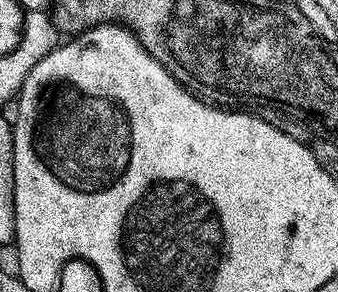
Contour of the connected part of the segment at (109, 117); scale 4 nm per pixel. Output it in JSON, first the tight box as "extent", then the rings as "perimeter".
{"extent":[32,80,138,196],"perimeter":[[[52,80],[44,84],[40,92],[40,108],[36,108],[36,117],[32,119],[32,152],[36,152],[36,160],[44,164],[44,172],[60,184],[60,188],[69,188],[76,196],[104,196],[104,192],[112,192],[118,185],[125,184],[133,175],[134,156],[138,154],[136,148],[136,127],[132,124],[132,112],[128,112],[128,104],[120,100],[120,96],[107,96],[104,92],[88,92],[88,88],[80,88],[73,80]]]}

